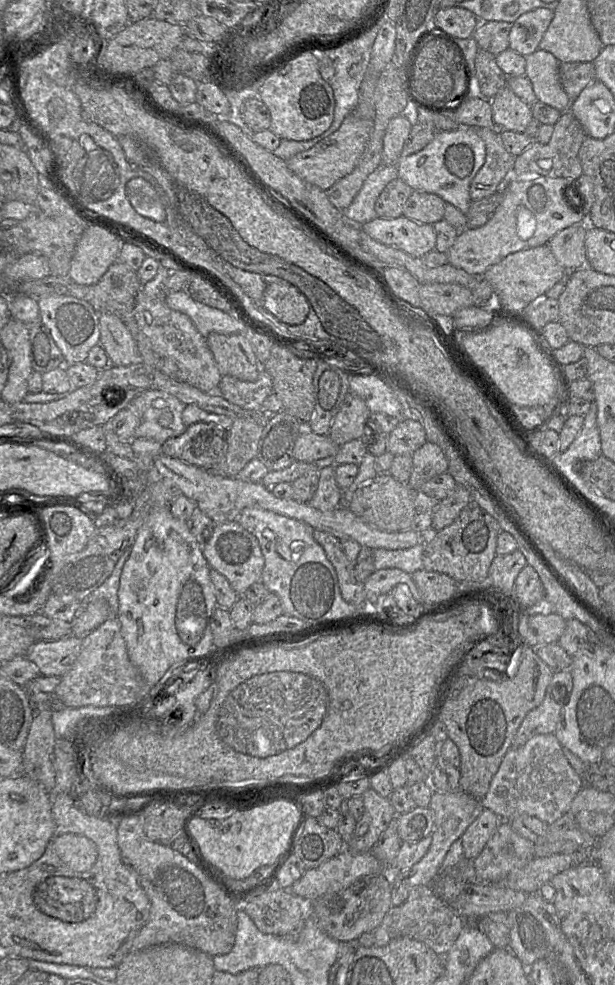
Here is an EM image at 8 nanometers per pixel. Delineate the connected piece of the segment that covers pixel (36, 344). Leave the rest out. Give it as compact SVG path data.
M41 323L29 326L30 360L34 371L42 374L66 366L66 360L49 330Z

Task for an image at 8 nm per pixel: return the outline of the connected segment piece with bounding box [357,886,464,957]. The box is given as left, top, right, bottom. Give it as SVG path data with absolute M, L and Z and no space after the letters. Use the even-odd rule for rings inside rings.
M417 886L409 891L408 898L399 906L392 906L381 924L374 930L362 934L357 945L380 947L396 938L407 937L426 944L436 954L443 957L453 946L464 926L464 918L441 900L430 886Z

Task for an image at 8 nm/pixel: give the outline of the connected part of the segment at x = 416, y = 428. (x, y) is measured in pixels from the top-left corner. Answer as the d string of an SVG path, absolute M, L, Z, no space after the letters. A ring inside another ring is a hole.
M401 418L395 429L388 434L387 452L394 456L413 455L425 442L426 435L422 424Z

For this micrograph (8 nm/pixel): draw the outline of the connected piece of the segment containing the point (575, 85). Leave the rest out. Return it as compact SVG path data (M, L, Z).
M561 62L559 77L564 91L572 102L584 88L596 80L595 67L592 62Z

